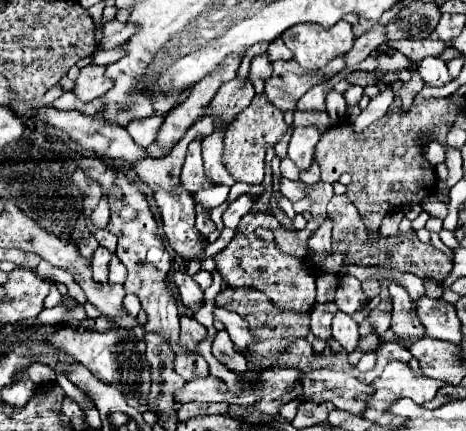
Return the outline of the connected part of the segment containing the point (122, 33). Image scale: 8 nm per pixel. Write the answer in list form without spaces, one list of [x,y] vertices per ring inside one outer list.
[[[111,20],[103,24],[103,38],[99,40],[99,50],[113,50],[121,44],[125,44],[135,34],[135,28],[131,24],[121,24],[117,20]]]

